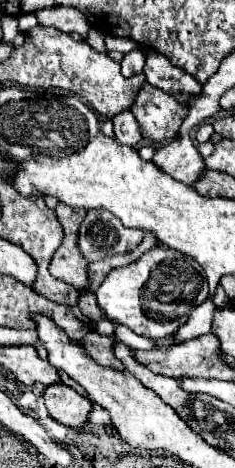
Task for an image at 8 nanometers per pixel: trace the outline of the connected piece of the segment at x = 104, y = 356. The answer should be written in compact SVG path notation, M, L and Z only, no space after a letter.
M96 331L88 333L82 343L86 345L86 351L90 357L94 357L100 365L106 365L106 367L116 367L116 369L124 369L118 359L114 359L114 353L112 353L112 339L106 337L106 335L100 335Z

